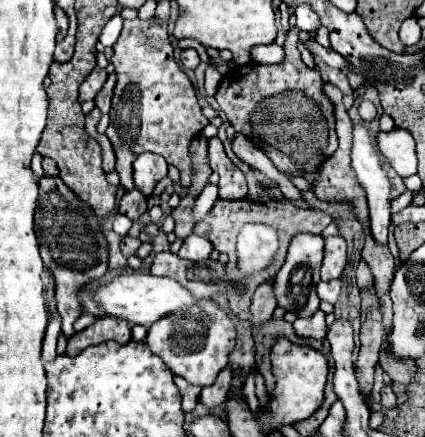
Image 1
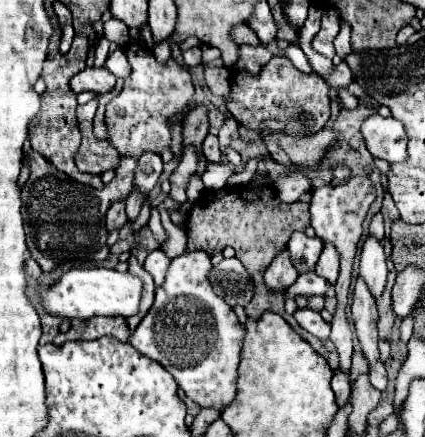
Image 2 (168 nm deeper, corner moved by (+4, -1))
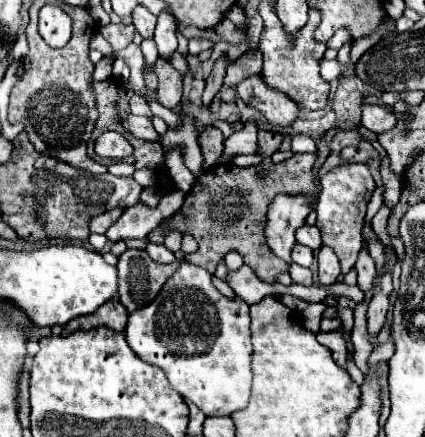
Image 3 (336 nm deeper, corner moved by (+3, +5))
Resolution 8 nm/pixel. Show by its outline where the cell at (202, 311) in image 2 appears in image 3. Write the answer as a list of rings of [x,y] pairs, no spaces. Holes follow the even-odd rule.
[[[181,262],[181,268],[165,282],[159,296],[151,304],[147,304],[141,310],[135,310],[133,314],[129,314],[129,322],[127,322],[127,328],[125,328],[125,338],[127,338],[127,344],[131,346],[131,350],[139,358],[143,358],[143,362],[149,362],[149,364],[161,368],[167,374],[171,388],[177,390],[183,396],[183,400],[193,402],[205,416],[231,416],[235,410],[241,410],[243,406],[247,406],[249,394],[251,394],[251,354],[253,354],[253,350],[251,350],[251,330],[249,330],[249,306],[241,298],[233,298],[233,300],[225,298],[213,286],[211,274],[205,268],[201,268],[197,264],[191,264],[191,262]]]

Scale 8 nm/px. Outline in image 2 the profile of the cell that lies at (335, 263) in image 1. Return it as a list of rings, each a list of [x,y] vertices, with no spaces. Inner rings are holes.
[[[324,242],[324,250],[320,254],[320,260],[316,264],[316,274],[320,276],[322,272],[322,278],[326,278],[330,284],[336,284],[336,278],[338,278],[338,252],[334,248],[334,244],[330,242]]]

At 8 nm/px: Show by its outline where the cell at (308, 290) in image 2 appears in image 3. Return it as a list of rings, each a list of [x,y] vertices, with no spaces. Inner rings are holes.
[[[295,242],[293,250],[291,250],[291,258],[293,258],[293,262],[309,268],[311,262],[313,262],[313,250],[307,248],[307,246],[303,246],[303,244],[299,244],[299,242]]]

